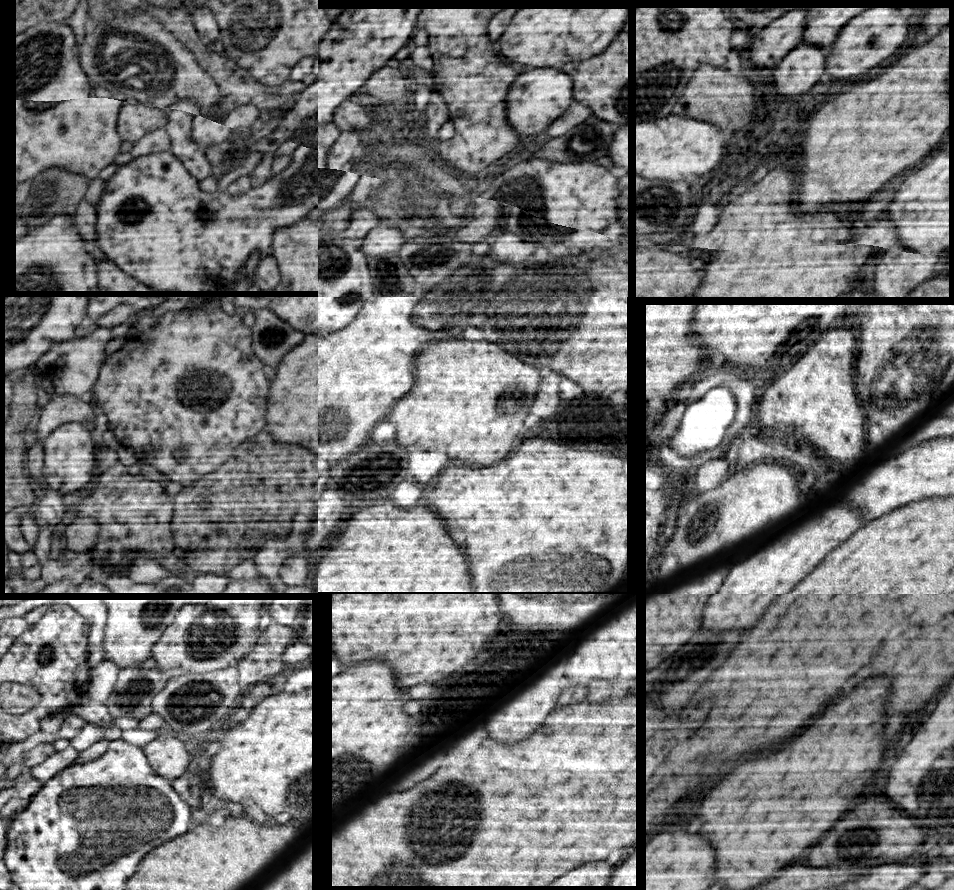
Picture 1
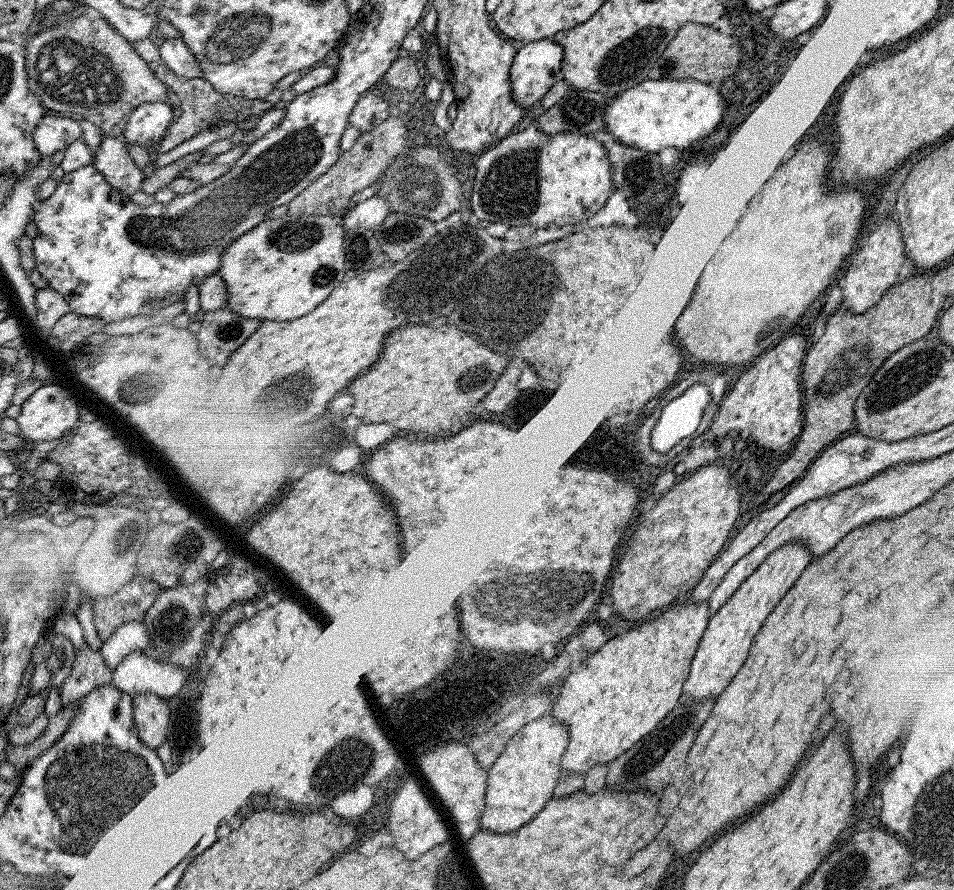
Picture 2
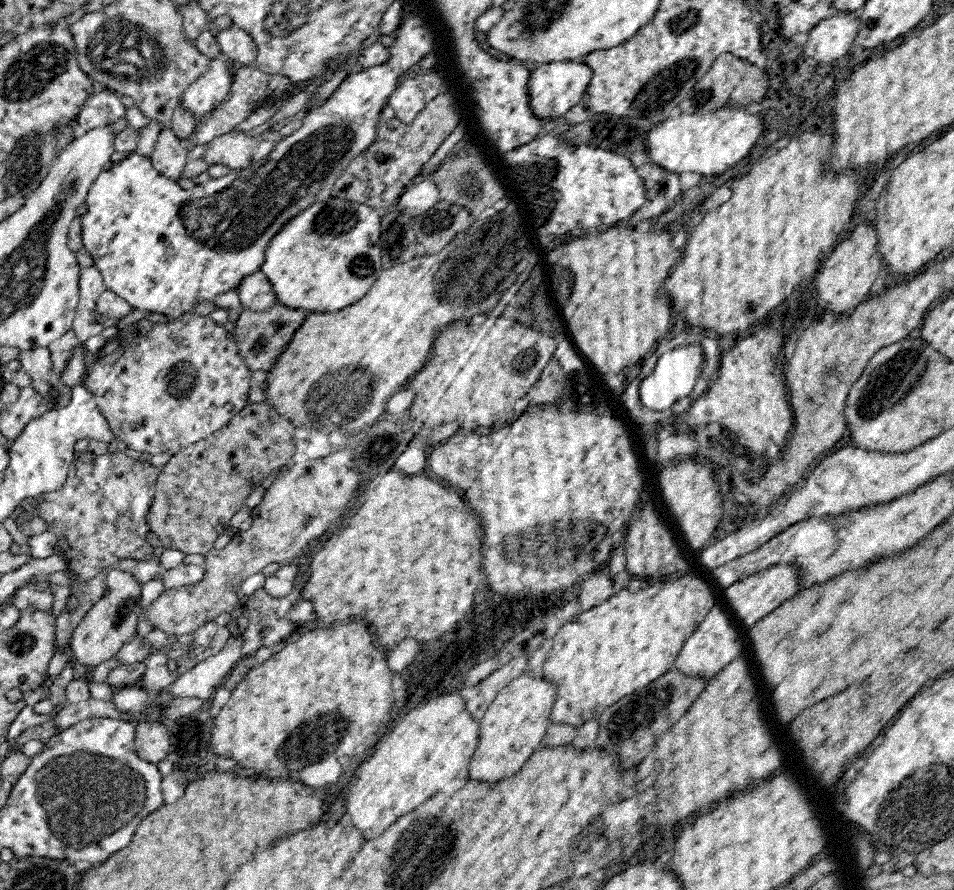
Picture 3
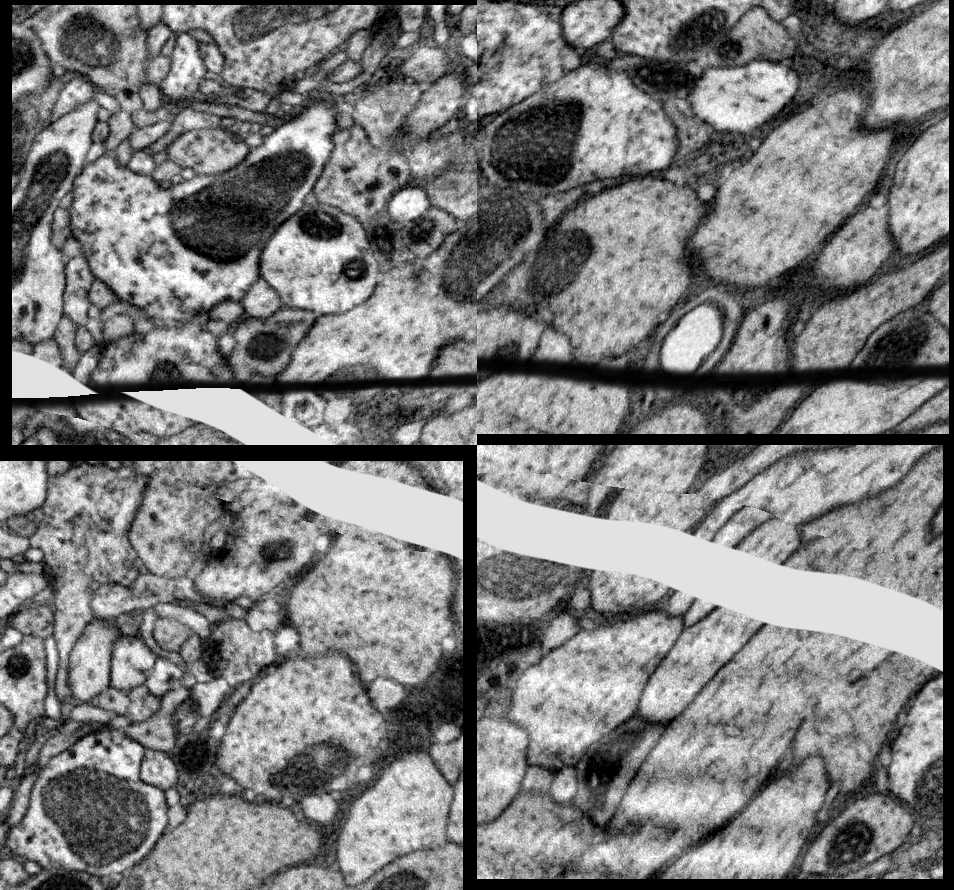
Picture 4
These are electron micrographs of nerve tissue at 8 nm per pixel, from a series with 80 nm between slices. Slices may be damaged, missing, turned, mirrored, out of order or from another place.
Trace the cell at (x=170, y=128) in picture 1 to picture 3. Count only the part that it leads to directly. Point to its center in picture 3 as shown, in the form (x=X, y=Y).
(x=168, y=155)

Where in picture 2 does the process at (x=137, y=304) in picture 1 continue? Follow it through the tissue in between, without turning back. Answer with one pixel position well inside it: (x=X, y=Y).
(x=51, y=307)

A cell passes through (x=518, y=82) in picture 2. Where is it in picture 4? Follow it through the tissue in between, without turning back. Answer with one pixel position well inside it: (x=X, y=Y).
(x=588, y=21)

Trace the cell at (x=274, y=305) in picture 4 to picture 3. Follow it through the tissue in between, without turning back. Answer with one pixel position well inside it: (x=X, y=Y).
(x=255, y=293)

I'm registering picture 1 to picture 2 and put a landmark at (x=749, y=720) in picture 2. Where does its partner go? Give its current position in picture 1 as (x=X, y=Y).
(x=758, y=678)

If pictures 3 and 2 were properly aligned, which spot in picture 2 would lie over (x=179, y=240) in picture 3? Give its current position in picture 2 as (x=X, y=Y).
(x=141, y=260)

